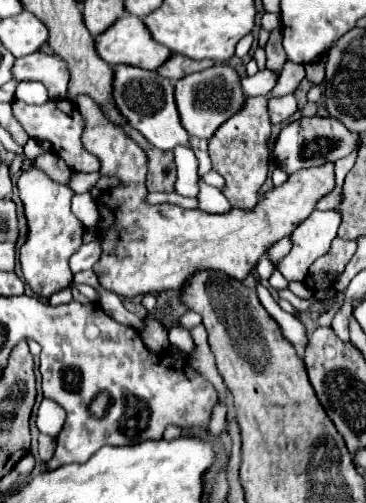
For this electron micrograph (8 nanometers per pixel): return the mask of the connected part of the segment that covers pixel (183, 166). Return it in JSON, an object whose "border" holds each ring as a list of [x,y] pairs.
{"border":[[[186,146],[174,148],[176,156],[176,168],[178,168],[178,180],[176,180],[176,194],[194,198],[198,194],[198,160],[194,152]]]}

